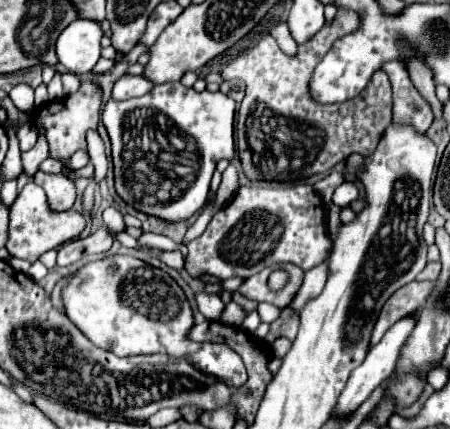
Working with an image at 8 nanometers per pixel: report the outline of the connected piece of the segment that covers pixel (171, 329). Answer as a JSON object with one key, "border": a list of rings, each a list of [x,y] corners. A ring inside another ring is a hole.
{"border":[[[108,256],[88,262],[72,274],[62,292],[66,316],[100,348],[116,356],[166,354],[186,358],[202,372],[216,376],[230,386],[246,382],[246,368],[236,352],[224,344],[198,344],[186,338],[194,326],[192,308],[182,288],[160,268],[134,256]]]}

